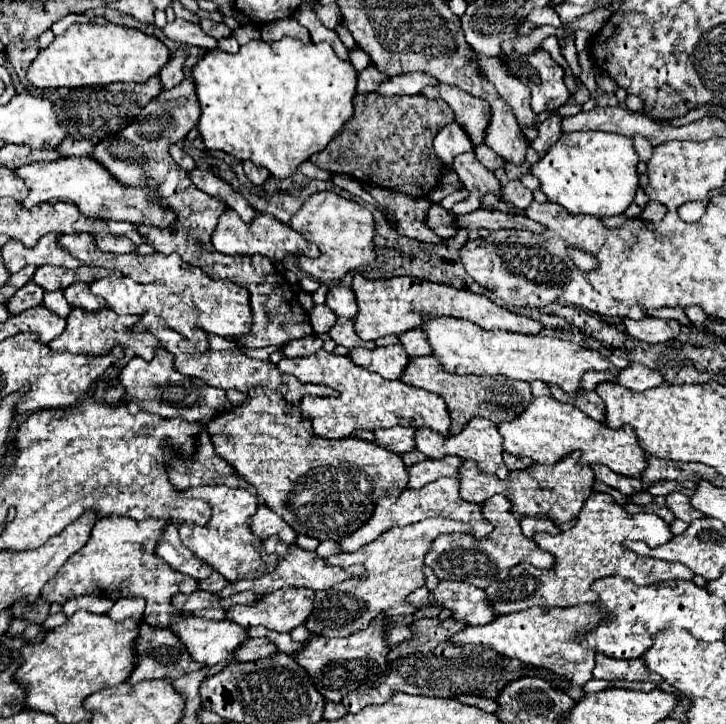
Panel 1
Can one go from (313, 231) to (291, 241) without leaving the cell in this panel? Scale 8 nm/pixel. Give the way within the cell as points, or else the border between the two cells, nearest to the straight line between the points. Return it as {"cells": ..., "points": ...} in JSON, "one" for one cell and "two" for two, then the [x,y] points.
{"cells":"two","points":[[290,223],[293,230],[301,233],[309,242],[317,245],[317,250],[320,251],[318,257],[308,257],[303,253],[298,253],[294,256]]}

